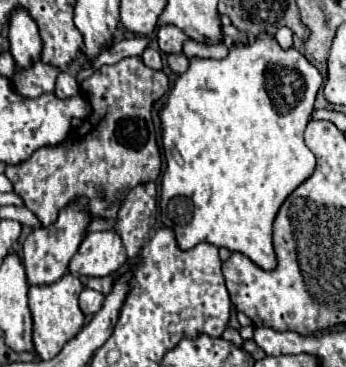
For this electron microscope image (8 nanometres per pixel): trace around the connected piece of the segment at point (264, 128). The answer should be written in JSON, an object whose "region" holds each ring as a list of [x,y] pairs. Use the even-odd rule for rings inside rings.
{"region":[[[259,33],[257,37],[249,39],[245,45],[233,45],[229,49],[229,55],[225,59],[201,59],[201,57],[191,57],[189,59],[189,69],[181,73],[173,85],[173,89],[167,95],[167,103],[159,111],[161,119],[161,135],[163,135],[163,147],[165,147],[165,173],[161,181],[161,221],[169,225],[175,231],[177,243],[181,249],[191,249],[197,243],[211,243],[215,247],[227,247],[229,251],[239,251],[245,257],[249,257],[253,263],[257,263],[261,269],[269,271],[277,267],[277,259],[273,253],[273,243],[271,243],[271,231],[273,231],[273,219],[277,215],[277,209],[285,201],[285,197],[297,189],[303,181],[307,181],[315,169],[315,155],[307,149],[303,143],[303,131],[307,127],[307,121],[311,119],[311,113],[315,109],[315,97],[323,85],[321,73],[297,51],[297,49],[281,49],[275,37],[267,33]],[[171,147],[179,151],[181,161],[177,161],[171,155]]]}

